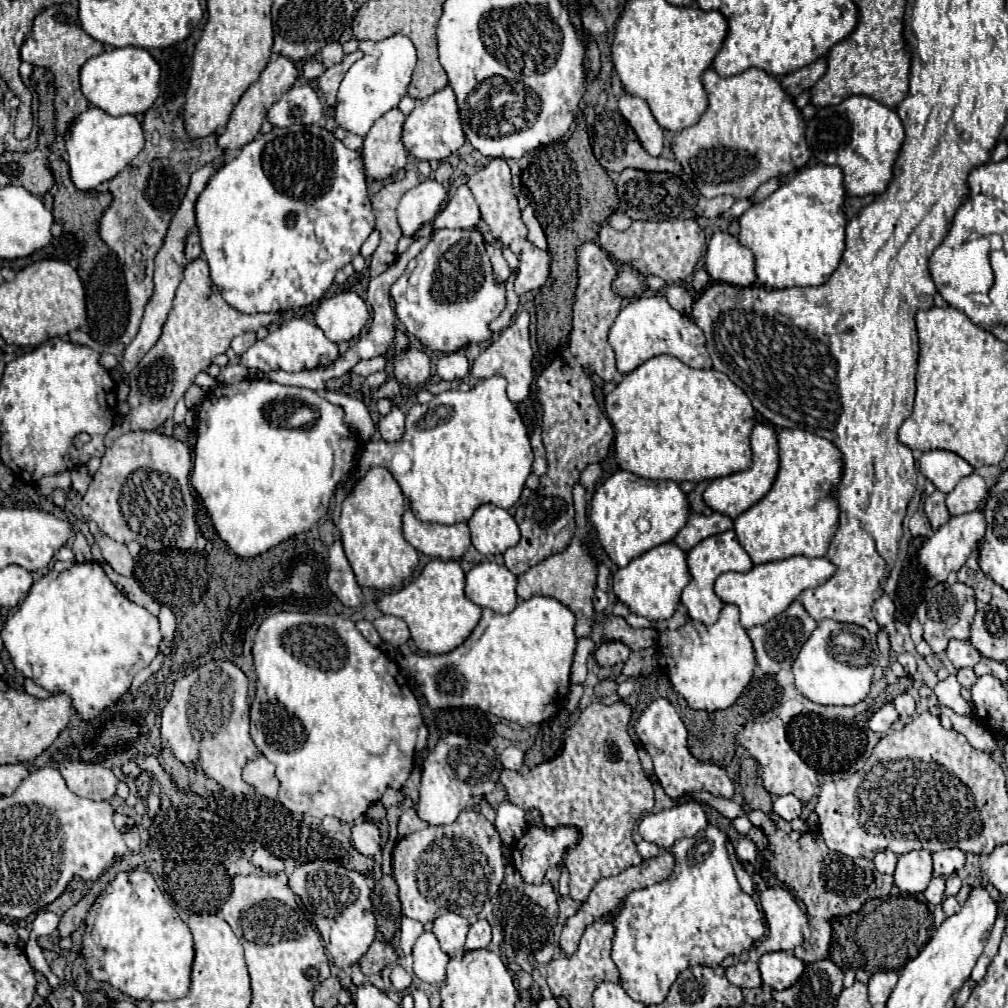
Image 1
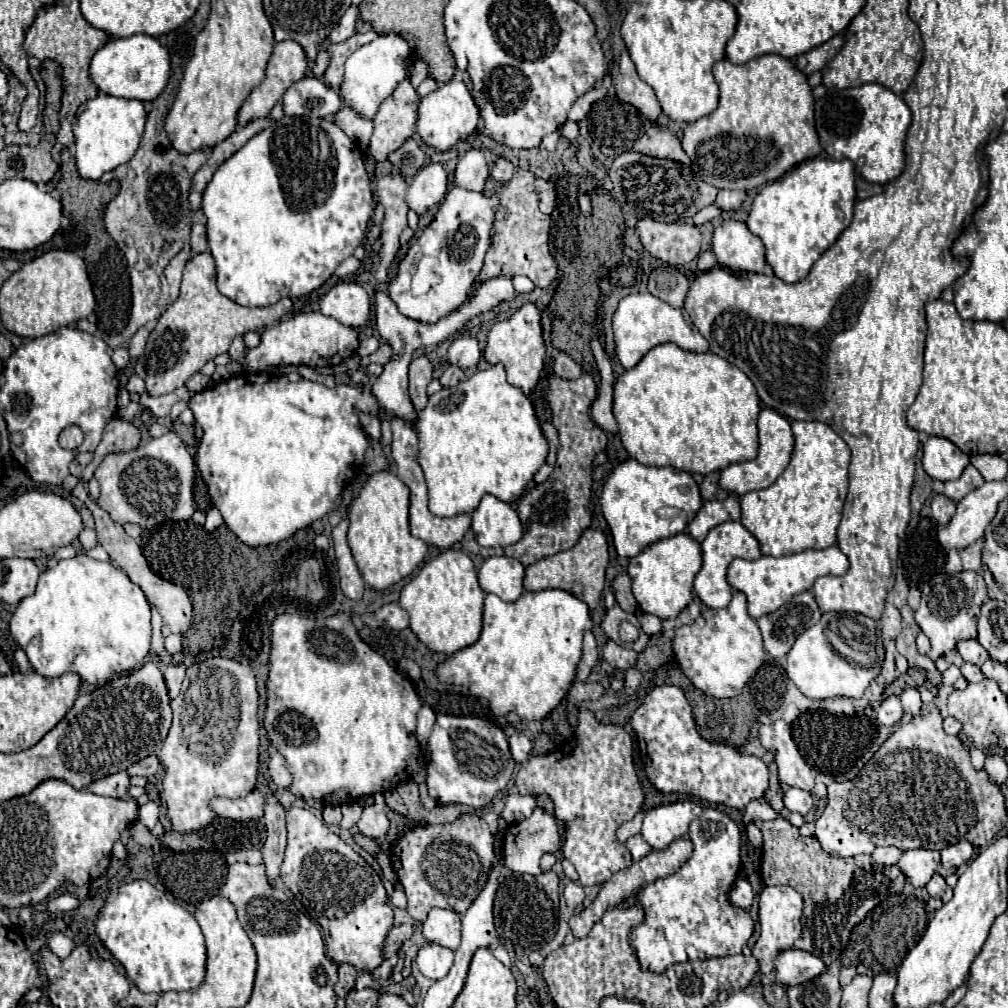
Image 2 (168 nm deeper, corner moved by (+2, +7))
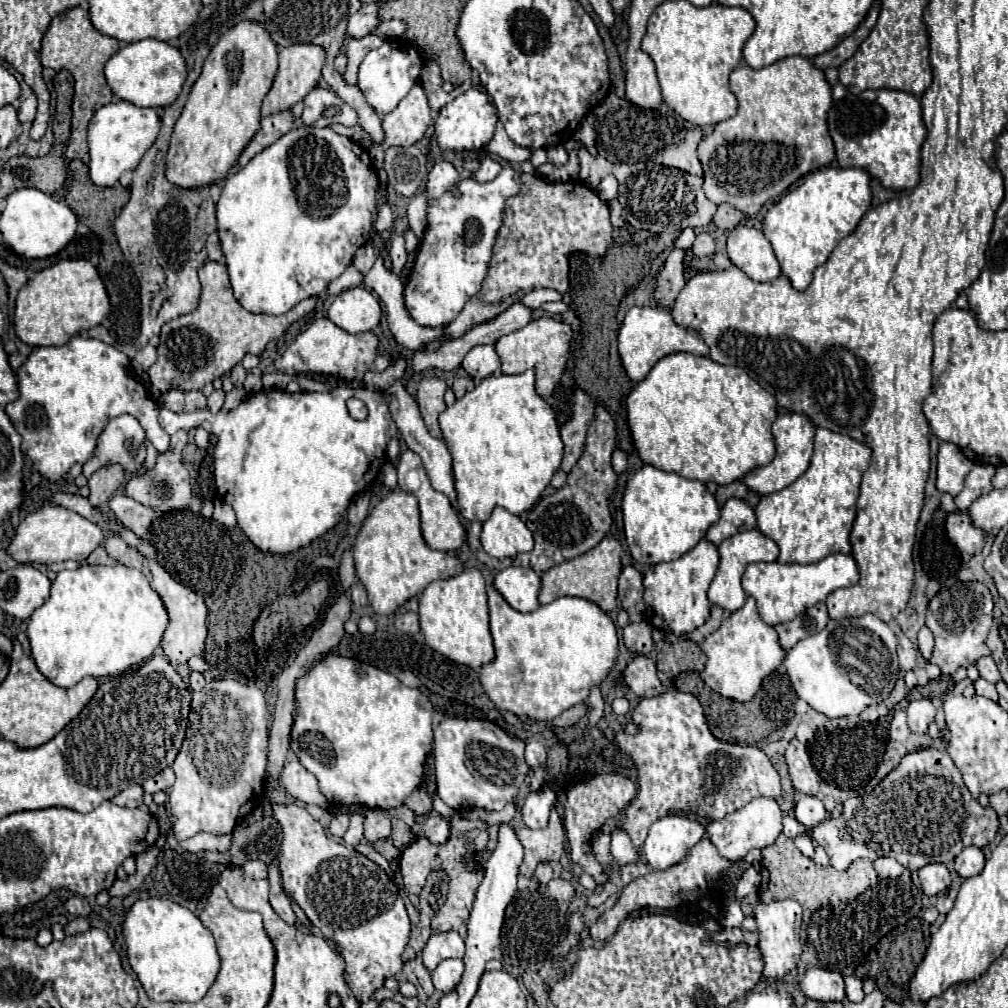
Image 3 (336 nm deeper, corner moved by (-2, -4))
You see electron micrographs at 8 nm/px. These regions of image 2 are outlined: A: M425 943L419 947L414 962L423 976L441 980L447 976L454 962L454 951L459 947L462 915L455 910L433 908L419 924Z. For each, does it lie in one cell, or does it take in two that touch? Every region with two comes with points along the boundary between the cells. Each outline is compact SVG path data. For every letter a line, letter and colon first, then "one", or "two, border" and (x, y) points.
A: two, border (425, 941), (439, 943), (453, 951)

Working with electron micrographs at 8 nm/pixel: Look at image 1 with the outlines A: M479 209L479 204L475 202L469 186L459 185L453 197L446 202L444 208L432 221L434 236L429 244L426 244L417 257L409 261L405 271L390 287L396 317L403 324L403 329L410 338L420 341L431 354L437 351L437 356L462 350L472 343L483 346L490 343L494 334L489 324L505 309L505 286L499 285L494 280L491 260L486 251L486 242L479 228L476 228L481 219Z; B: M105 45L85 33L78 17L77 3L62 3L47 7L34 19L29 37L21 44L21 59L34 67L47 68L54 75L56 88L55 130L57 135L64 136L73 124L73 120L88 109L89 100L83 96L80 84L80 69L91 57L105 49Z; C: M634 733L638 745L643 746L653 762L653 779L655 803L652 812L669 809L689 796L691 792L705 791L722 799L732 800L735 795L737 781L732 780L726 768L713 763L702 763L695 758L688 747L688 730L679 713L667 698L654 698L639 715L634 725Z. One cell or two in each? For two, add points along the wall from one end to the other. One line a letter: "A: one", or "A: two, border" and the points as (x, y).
A: two, border (475, 227), (441, 228), (434, 232)
B: one
C: two, border (655, 778), (669, 797), (679, 799)

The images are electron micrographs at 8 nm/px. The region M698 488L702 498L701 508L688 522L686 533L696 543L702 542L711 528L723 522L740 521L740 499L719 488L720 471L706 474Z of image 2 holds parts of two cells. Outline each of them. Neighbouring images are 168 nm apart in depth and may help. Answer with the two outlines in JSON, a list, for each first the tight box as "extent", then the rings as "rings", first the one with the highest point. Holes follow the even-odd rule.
[{"extent":[698,471,730,501],"rings":[[[720,471],[706,474],[704,477],[701,484],[698,485],[702,501],[725,500],[725,498],[730,496],[728,492],[724,492],[719,488]]]},{"extent":[686,495,740,543],"rings":[[[730,495],[725,500],[702,501],[701,508],[688,522],[686,533],[696,543],[702,542],[711,528],[723,522],[740,521],[740,499]]]}]

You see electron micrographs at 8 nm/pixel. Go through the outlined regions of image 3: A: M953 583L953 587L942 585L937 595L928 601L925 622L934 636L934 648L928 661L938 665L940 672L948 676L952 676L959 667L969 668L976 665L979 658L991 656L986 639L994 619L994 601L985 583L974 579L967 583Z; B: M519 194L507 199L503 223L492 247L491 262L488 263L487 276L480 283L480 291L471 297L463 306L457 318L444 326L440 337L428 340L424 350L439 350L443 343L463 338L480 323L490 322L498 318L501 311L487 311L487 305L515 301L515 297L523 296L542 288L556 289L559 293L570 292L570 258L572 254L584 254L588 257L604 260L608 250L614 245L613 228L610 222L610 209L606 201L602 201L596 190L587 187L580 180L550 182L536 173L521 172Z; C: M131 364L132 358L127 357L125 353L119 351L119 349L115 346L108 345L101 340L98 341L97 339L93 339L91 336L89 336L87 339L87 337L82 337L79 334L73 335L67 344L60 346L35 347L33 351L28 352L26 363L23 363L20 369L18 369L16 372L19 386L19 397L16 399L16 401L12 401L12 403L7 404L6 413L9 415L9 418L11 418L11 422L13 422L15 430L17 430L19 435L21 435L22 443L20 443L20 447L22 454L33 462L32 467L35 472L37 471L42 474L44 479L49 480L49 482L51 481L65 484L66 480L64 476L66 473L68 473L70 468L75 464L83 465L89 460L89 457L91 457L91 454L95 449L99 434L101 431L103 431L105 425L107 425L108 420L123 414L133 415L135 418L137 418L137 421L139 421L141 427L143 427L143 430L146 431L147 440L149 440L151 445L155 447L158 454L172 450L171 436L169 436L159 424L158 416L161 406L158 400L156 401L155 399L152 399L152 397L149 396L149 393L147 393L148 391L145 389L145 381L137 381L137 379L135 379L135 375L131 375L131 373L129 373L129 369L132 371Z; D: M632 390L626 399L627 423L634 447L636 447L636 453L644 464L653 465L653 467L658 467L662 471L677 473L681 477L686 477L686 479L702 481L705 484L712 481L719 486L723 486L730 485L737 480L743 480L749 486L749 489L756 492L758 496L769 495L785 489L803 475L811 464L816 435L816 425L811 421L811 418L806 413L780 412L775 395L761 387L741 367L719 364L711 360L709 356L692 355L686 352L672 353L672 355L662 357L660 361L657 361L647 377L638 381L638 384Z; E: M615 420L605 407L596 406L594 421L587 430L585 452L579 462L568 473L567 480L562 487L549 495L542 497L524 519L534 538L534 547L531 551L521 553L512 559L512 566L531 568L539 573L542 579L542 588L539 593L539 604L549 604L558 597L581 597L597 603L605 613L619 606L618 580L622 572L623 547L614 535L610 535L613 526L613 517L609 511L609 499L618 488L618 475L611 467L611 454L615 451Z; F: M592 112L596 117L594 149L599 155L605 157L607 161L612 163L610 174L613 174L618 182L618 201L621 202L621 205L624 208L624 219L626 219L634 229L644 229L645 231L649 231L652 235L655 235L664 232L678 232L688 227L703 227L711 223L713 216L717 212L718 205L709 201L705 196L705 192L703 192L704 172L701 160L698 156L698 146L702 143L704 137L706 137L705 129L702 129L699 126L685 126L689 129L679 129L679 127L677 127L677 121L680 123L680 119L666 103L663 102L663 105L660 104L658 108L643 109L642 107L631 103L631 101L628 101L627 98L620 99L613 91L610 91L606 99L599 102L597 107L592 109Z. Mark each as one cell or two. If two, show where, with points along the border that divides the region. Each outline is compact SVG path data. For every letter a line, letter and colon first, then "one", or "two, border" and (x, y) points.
A: one
B: one
C: one
D: two, border (780, 412), (771, 425), (774, 457), (763, 466), (753, 468), (743, 479)
E: two, border (609, 534), (593, 548), (551, 566), (541, 576)
F: two, border (612, 164), (653, 160), (667, 166), (676, 167), (690, 174), (703, 176)

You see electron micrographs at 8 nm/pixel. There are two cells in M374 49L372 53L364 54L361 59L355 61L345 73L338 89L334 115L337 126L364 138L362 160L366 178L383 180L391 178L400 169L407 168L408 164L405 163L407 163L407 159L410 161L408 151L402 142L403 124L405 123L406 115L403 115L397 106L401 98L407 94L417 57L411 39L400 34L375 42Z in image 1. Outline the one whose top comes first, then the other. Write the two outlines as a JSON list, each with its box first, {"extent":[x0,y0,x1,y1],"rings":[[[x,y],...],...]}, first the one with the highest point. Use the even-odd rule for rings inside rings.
[{"extent":[334,34,417,138],"rings":[[[395,34],[379,40],[375,42],[374,49],[372,53],[368,55],[364,54],[361,59],[355,61],[355,63],[349,67],[349,70],[341,80],[336,97],[336,105],[334,106],[337,126],[351,131],[351,133],[356,135],[360,135],[361,138],[364,138],[364,136],[369,133],[371,126],[375,124],[375,121],[377,121],[379,117],[399,105],[401,98],[407,94],[407,88],[411,82],[417,62],[416,50],[413,42],[411,42],[411,39],[408,37],[405,37],[405,35]]]},{"extent":[362,107,408,179],"rings":[[[397,107],[379,117],[364,136],[362,160],[367,179],[391,178],[397,171],[407,168],[408,151],[402,142],[406,115]]]}]

